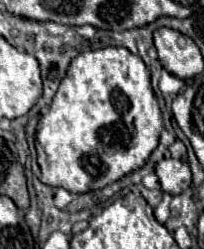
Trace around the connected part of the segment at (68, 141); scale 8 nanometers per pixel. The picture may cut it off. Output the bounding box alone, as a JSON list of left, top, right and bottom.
[36,47,164,193]

